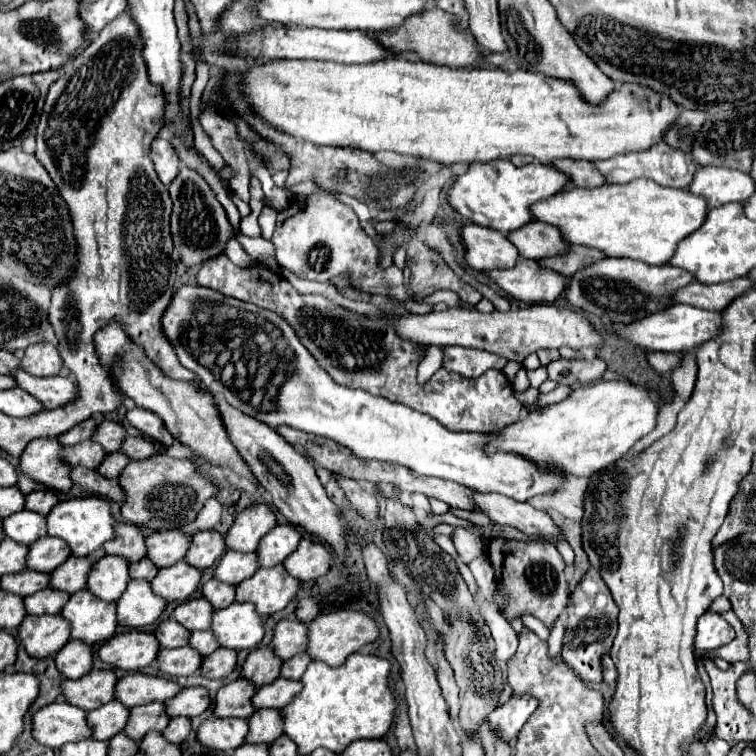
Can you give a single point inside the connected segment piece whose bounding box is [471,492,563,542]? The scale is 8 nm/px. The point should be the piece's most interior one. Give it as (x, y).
(520, 515)

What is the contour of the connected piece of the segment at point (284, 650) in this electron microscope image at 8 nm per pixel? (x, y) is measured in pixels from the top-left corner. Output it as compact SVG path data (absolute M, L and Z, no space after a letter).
M281 620L275 626L273 648L279 658L289 660L291 656L305 652L307 642L307 624L301 624L299 620Z

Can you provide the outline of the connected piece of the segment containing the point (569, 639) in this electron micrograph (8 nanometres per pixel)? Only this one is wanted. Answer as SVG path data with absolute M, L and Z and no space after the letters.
M587 572L577 584L575 592L569 598L567 606L567 630L563 638L561 658L567 666L571 666L581 680L601 682L601 656L609 652L613 638L617 634L617 604L611 598L609 588L601 580L599 572Z

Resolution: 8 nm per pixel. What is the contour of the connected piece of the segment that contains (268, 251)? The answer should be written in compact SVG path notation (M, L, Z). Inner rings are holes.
M239 234L237 240L243 246L243 250L249 256L253 256L253 258L263 258L263 256L271 256L273 258L275 256L275 248L273 248L273 244L269 240L263 240L263 238L247 238L243 234Z

